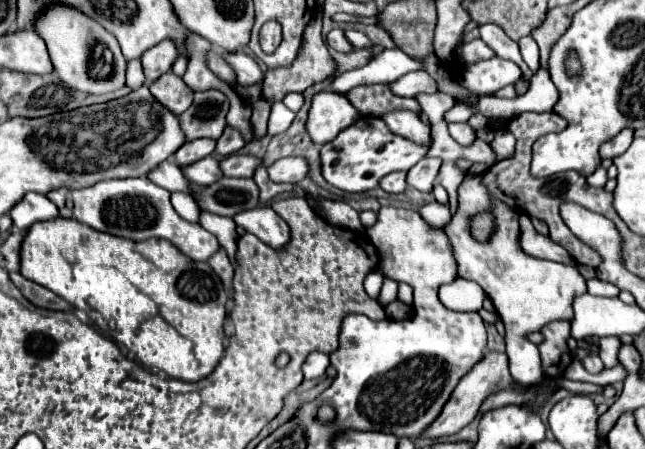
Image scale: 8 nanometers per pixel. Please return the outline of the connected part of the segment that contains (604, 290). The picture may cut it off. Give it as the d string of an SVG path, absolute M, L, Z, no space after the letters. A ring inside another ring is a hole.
M599 278L587 280L587 292L589 294L595 294L595 296L607 296L607 298L619 294L619 290L613 284L607 284L607 282L599 280Z

